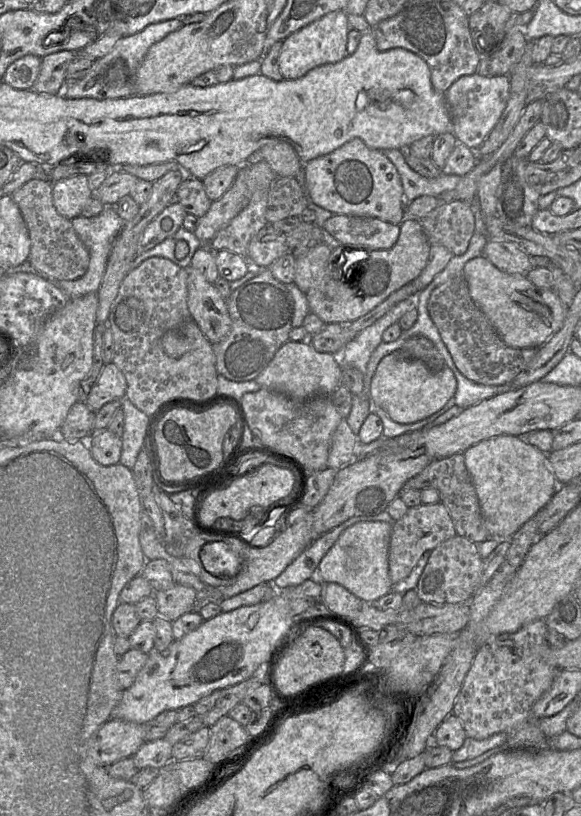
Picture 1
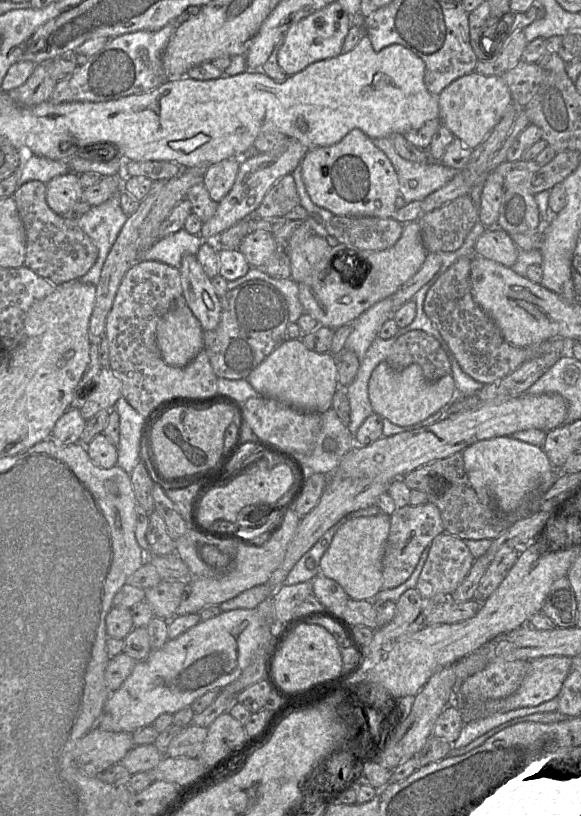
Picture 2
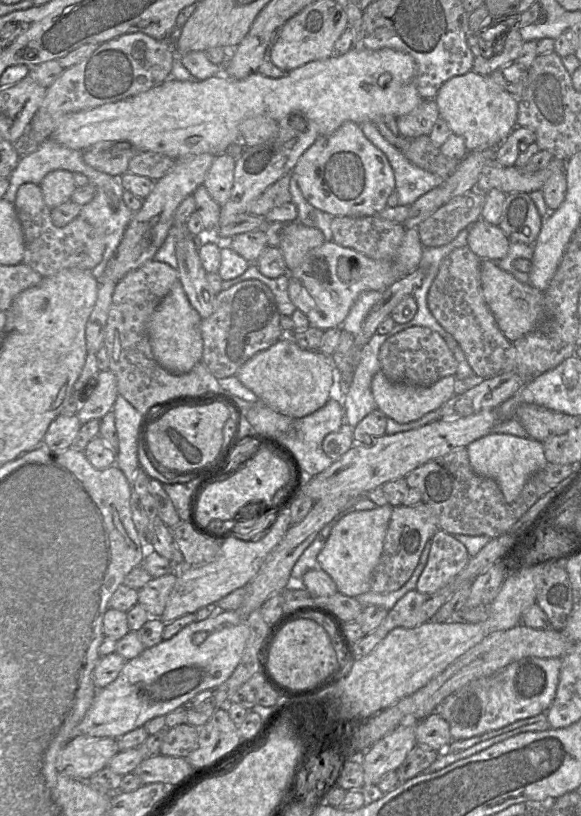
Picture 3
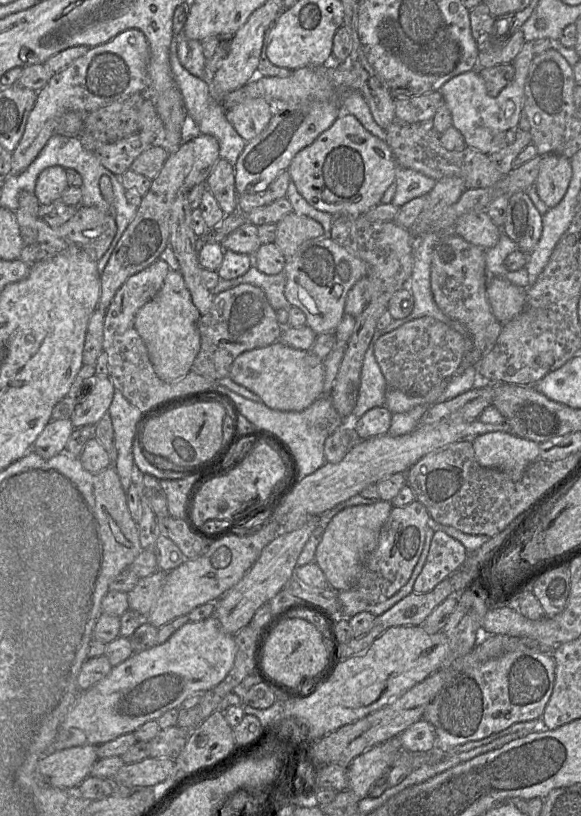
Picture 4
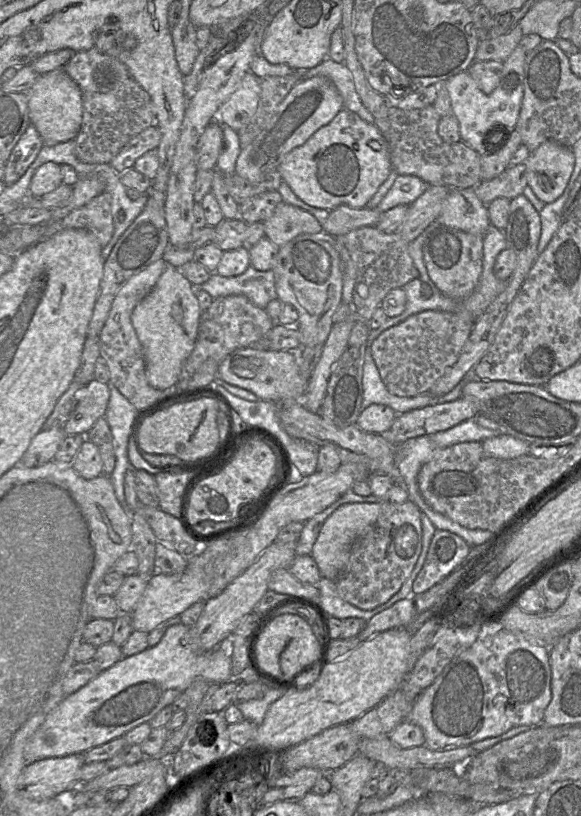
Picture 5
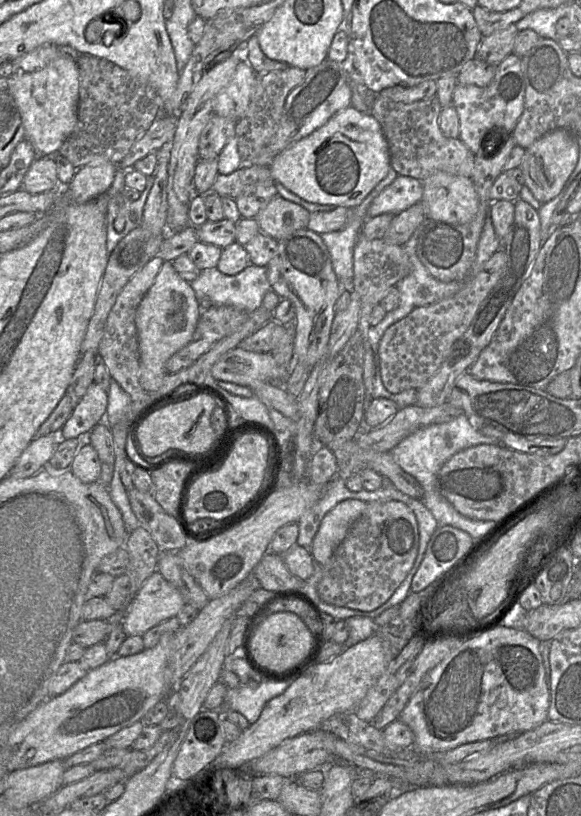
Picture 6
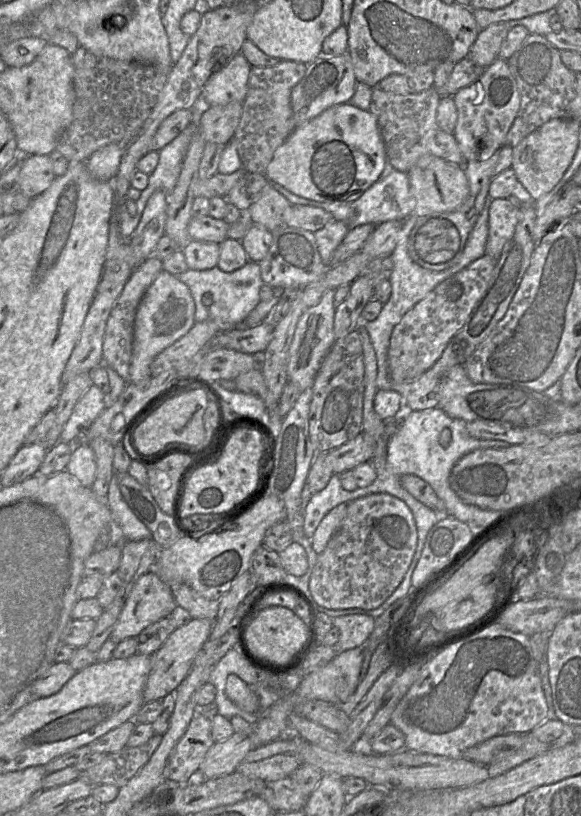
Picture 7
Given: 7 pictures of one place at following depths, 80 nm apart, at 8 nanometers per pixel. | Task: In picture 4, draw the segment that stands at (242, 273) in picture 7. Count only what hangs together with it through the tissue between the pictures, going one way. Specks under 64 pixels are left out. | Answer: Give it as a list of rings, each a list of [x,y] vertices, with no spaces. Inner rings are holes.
[[[254,263],[242,276],[231,280],[220,279],[216,287],[211,291],[214,295],[217,295],[240,284],[252,284],[261,288],[270,305],[276,311],[279,309],[289,309],[291,307],[284,294],[286,285],[286,276],[284,272],[276,275],[266,275],[259,271]]]

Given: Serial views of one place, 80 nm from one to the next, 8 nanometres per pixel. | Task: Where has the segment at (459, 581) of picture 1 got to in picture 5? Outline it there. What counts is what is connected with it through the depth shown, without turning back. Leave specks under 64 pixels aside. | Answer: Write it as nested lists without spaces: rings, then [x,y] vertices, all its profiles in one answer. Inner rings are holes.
[[[438,530],[431,540],[424,565],[412,586],[412,595],[428,591],[467,559],[471,547],[460,536]]]

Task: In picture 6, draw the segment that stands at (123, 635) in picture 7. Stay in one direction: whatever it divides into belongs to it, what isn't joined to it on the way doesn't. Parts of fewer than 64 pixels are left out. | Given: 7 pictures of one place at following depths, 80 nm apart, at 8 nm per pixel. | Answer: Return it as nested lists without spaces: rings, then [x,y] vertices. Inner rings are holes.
[[[156,570],[141,586],[122,616],[127,637],[142,636],[161,622],[176,617],[186,605],[182,594]]]

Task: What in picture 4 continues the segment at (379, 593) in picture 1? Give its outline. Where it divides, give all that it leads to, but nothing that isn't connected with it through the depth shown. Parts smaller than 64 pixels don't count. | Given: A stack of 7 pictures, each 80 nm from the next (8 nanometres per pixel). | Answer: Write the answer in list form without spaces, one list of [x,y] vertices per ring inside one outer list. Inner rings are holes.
[[[378,500],[371,505],[345,508],[331,519],[315,554],[315,562],[325,574],[331,588],[350,591],[355,587],[366,557],[378,545],[380,531],[391,510],[391,502]]]

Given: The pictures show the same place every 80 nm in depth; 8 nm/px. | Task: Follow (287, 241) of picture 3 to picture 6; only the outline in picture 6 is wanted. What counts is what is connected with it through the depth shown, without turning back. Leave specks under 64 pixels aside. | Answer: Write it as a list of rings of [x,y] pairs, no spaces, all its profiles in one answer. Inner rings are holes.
[[[277,194],[254,219],[261,232],[278,241],[297,230],[307,229],[309,217],[310,212],[304,207]]]

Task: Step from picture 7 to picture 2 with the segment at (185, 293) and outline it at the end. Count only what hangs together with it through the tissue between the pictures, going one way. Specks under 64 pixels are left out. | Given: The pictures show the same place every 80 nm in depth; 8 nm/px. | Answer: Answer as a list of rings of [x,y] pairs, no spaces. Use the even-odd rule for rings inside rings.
[[[182,296],[159,320],[156,341],[164,362],[184,367],[203,349],[203,329]]]

